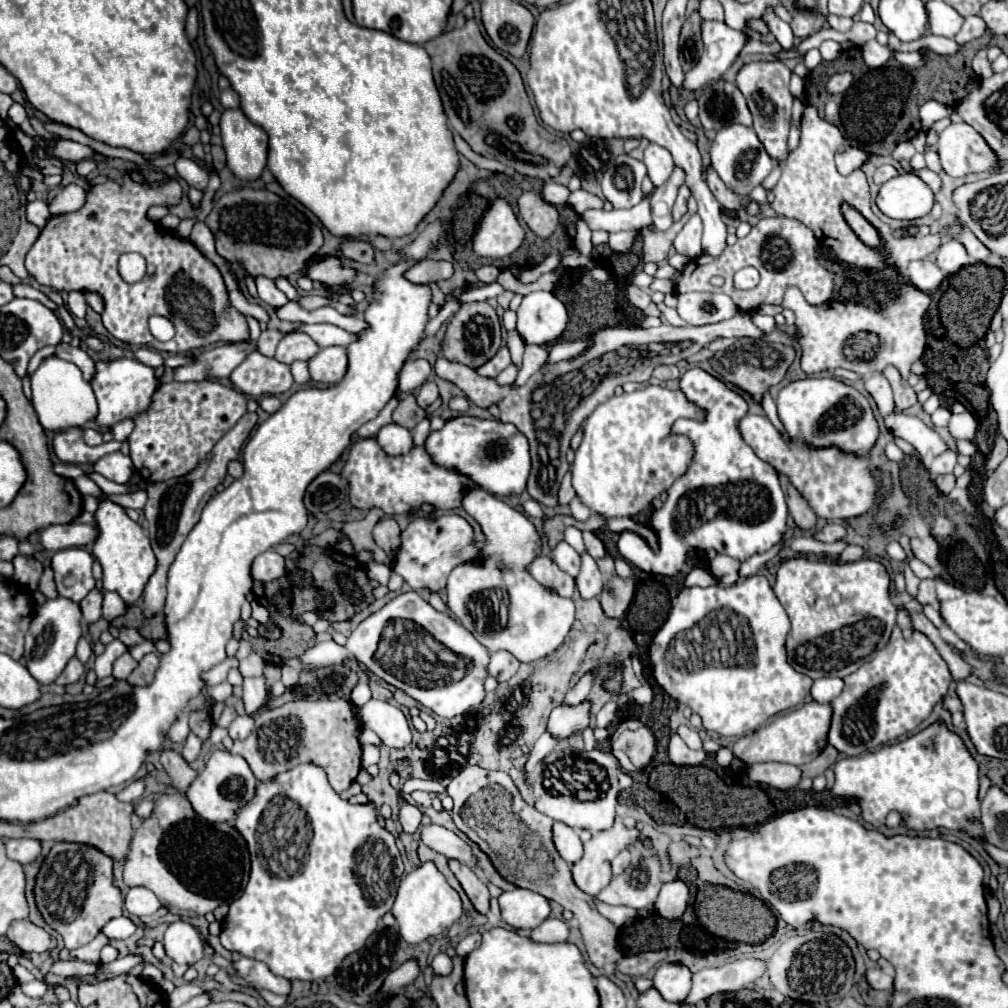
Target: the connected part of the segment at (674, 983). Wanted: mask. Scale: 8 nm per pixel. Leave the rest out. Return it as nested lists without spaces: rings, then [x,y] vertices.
[[[663,963],[657,967],[653,985],[665,1001],[681,1003],[691,989],[691,971],[681,963]]]

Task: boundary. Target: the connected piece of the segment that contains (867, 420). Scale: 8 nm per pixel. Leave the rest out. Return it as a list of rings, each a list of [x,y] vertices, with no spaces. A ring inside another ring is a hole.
[[[809,377],[789,383],[779,391],[777,411],[791,439],[803,439],[815,447],[837,445],[847,453],[865,455],[877,441],[879,429],[869,401],[855,387],[845,385],[839,379]]]

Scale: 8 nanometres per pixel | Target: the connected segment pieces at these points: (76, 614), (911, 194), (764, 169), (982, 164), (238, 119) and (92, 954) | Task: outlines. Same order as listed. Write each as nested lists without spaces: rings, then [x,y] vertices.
[[[55,597],[47,599],[33,615],[33,621],[29,625],[29,631],[25,635],[25,661],[29,673],[39,683],[53,683],[65,669],[65,665],[75,657],[75,649],[79,639],[83,637],[81,627],[81,607],[67,599],[67,597]]]
[[[901,173],[881,185],[877,195],[877,207],[891,219],[921,219],[935,203],[931,187],[917,175]]]
[[[727,125],[717,131],[713,143],[711,143],[711,165],[717,171],[717,175],[723,179],[723,183],[741,195],[749,195],[773,169],[773,159],[763,151],[763,145],[759,143],[755,131],[745,125]]]
[[[951,123],[941,135],[939,135],[939,157],[941,165],[947,175],[951,177],[965,177],[971,173],[987,173],[991,169],[991,163],[995,163],[995,155],[991,155],[991,149],[983,139],[979,139],[979,133],[967,125],[967,123]]]
[[[225,109],[221,115],[221,137],[227,153],[227,167],[243,181],[257,179],[267,163],[267,133],[251,123],[241,109]]]
[[[99,933],[91,943],[79,947],[79,949],[61,949],[59,957],[61,959],[79,959],[79,961],[85,961],[85,963],[99,963],[99,951],[101,947],[107,943],[107,937],[103,933]]]

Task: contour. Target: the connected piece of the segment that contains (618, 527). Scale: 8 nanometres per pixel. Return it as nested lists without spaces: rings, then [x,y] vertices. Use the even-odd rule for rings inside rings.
[[[631,518],[607,519],[607,527],[610,531],[613,531],[617,534],[620,534],[621,531],[625,531],[625,529],[637,531],[639,535],[643,535],[643,533],[647,531],[647,527],[645,527],[645,525],[641,525],[641,523],[635,523],[635,521],[633,521]]]

